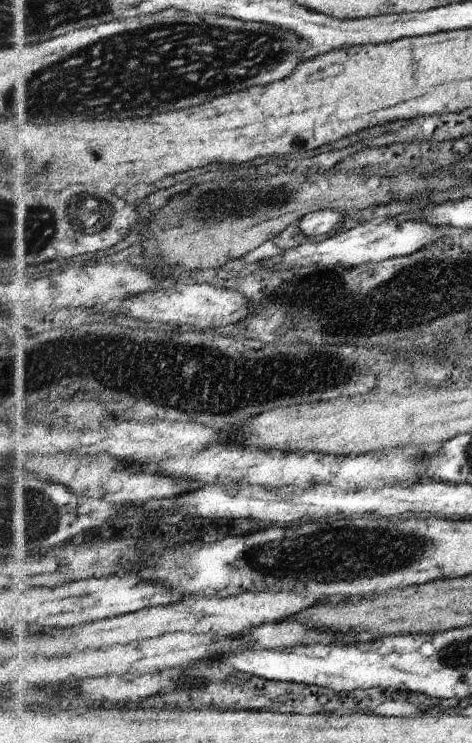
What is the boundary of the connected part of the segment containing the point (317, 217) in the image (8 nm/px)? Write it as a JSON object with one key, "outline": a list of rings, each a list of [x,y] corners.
{"outline":[[[324,209],[305,214],[299,221],[299,229],[308,239],[316,240],[344,229],[342,220],[346,212]]]}

